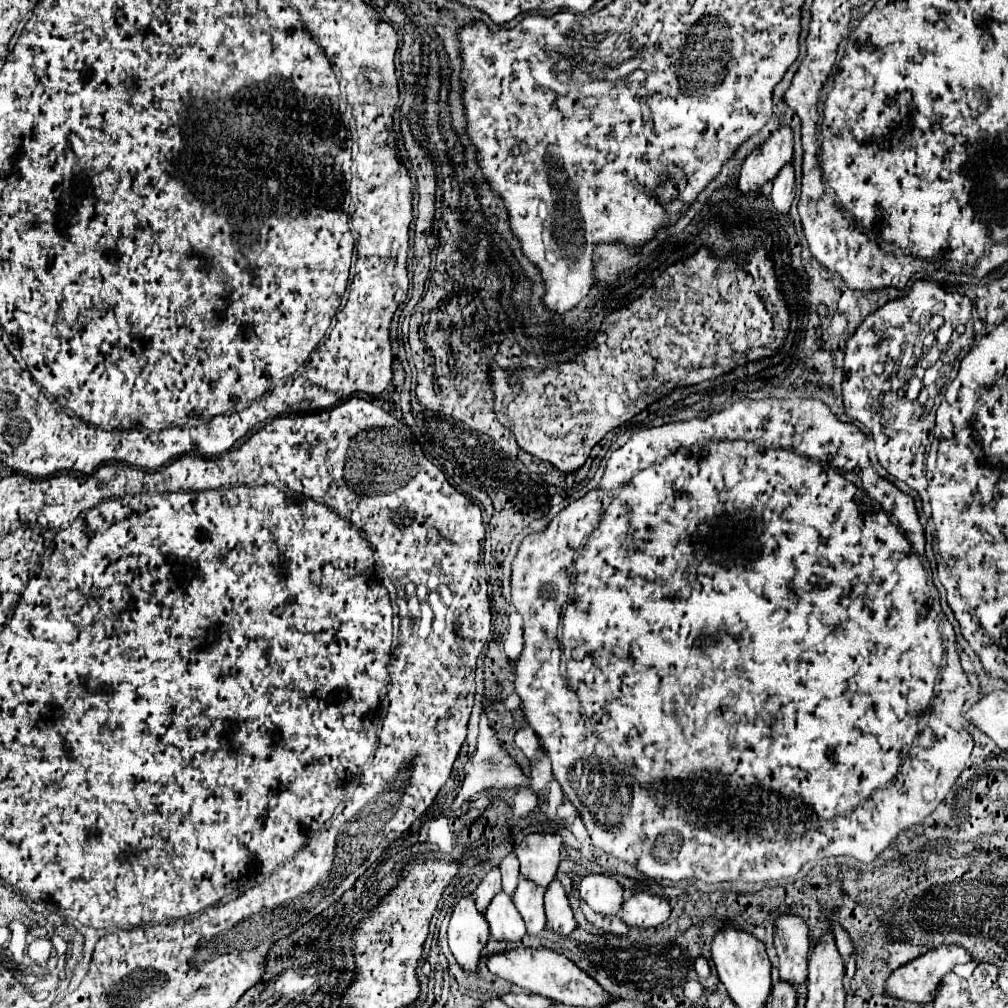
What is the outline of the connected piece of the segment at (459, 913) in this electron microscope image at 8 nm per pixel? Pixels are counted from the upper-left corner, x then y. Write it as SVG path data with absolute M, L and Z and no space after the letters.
M461 897L449 921L449 949L465 971L477 971L477 963L481 959L487 937L489 925L485 923L483 913L477 911L473 897Z

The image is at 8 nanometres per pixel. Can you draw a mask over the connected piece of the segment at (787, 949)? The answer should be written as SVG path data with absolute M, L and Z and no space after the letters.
M779 915L775 919L775 947L779 957L779 975L793 985L805 983L807 953L809 953L809 927L797 915Z

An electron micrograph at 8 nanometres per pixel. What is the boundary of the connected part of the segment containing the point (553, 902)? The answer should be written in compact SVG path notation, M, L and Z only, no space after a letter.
M559 879L549 883L545 891L545 913L547 913L547 927L551 927L555 933L563 937L571 935L571 931L577 927L565 889L559 883Z

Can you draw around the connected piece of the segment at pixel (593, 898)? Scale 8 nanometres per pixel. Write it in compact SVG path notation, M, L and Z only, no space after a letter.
M587 873L583 879L581 879L581 885L579 885L579 891L581 891L581 899L589 903L591 909L599 911L599 913L607 913L607 915L617 915L621 905L623 905L623 887L619 885L619 881L611 875L605 875L605 873Z

